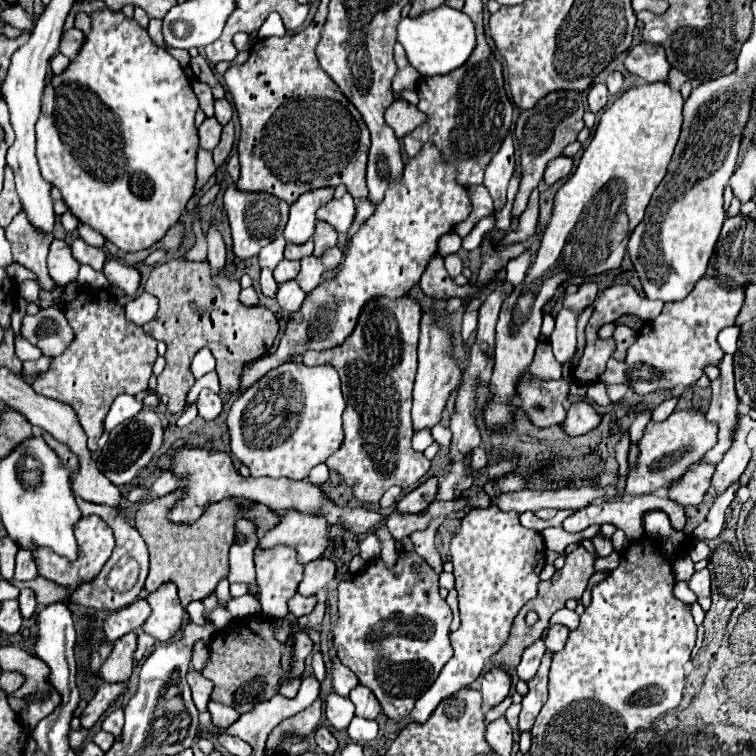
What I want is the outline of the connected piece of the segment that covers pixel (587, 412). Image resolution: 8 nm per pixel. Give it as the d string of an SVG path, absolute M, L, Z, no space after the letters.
M578 402L570 406L568 420L564 420L562 428L570 436L582 436L588 434L592 428L596 428L598 424L600 424L600 414L594 410L594 406L588 402Z

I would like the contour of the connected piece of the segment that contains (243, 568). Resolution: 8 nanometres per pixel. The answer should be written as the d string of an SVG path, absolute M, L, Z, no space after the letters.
M246 519L236 524L236 534L244 536L242 542L234 542L230 548L230 574L228 582L256 582L254 570L254 548L258 544L256 528Z

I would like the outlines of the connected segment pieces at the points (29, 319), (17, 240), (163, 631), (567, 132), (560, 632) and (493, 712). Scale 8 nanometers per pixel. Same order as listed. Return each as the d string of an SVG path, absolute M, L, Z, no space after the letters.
M54 306L40 310L36 316L24 316L20 334L46 356L60 356L74 342L74 330L64 312Z
M20 212L10 226L6 228L6 238L12 244L14 260L24 264L28 270L36 274L36 280L42 290L52 292L58 288L58 284L50 278L46 258L48 258L48 246L54 240L52 236L44 236L32 228L24 212Z
M162 584L156 592L148 596L148 602L152 606L152 614L142 624L142 630L156 640L170 640L180 630L184 618L184 608L180 604L176 584Z
M570 90L570 92L552 92L544 100L540 100L540 104L536 104L536 108L520 114L520 118L516 122L516 128L514 128L514 134L516 134L516 140L520 144L522 182L520 182L520 190L516 194L512 216L518 218L524 212L524 208L528 204L528 198L530 198L530 192L542 180L548 162L562 156L564 148L578 138L578 132L584 128L582 116L584 116L584 104L582 104L580 92L574 92L574 90Z
M554 624L550 630L548 630L548 636L546 636L546 648L550 652L560 652L564 646L566 646L566 640L570 636L570 628L564 626L564 624Z
M508 696L500 706L494 706L494 708L490 708L488 712L486 712L486 722L494 722L494 720L498 720L498 718L502 718L504 714L506 714L506 710L508 710L508 706L512 704L512 696Z

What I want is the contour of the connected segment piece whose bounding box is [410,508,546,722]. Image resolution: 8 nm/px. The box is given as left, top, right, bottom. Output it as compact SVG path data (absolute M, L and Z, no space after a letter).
M476 510L468 512L450 532L450 556L454 564L462 626L456 632L450 632L454 656L442 668L436 684L416 700L416 708L410 716L414 722L428 720L440 700L470 686L480 676L486 660L506 644L520 608L538 596L538 576L546 562L546 544L540 532L524 528L518 516L520 514L514 510Z

